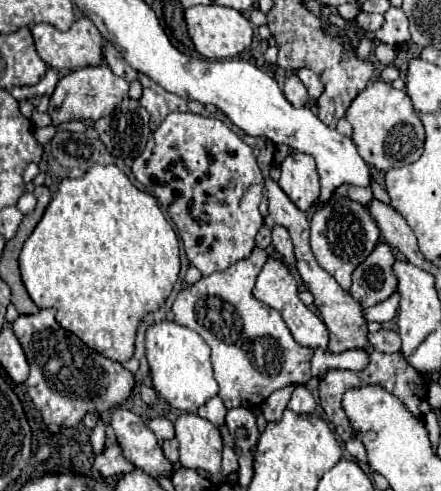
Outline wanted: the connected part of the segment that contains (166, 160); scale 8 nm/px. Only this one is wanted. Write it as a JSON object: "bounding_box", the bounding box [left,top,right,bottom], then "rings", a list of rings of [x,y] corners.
{"bounding_box":[132,112,264,276],"rings":[[[192,112],[168,114],[160,128],[148,140],[144,152],[134,160],[132,174],[146,188],[148,194],[158,198],[162,208],[170,214],[176,224],[176,232],[182,238],[186,258],[204,276],[222,272],[238,260],[248,258],[254,248],[254,236],[264,224],[258,210],[264,194],[264,178],[256,164],[252,148],[244,144],[222,120]]]}

